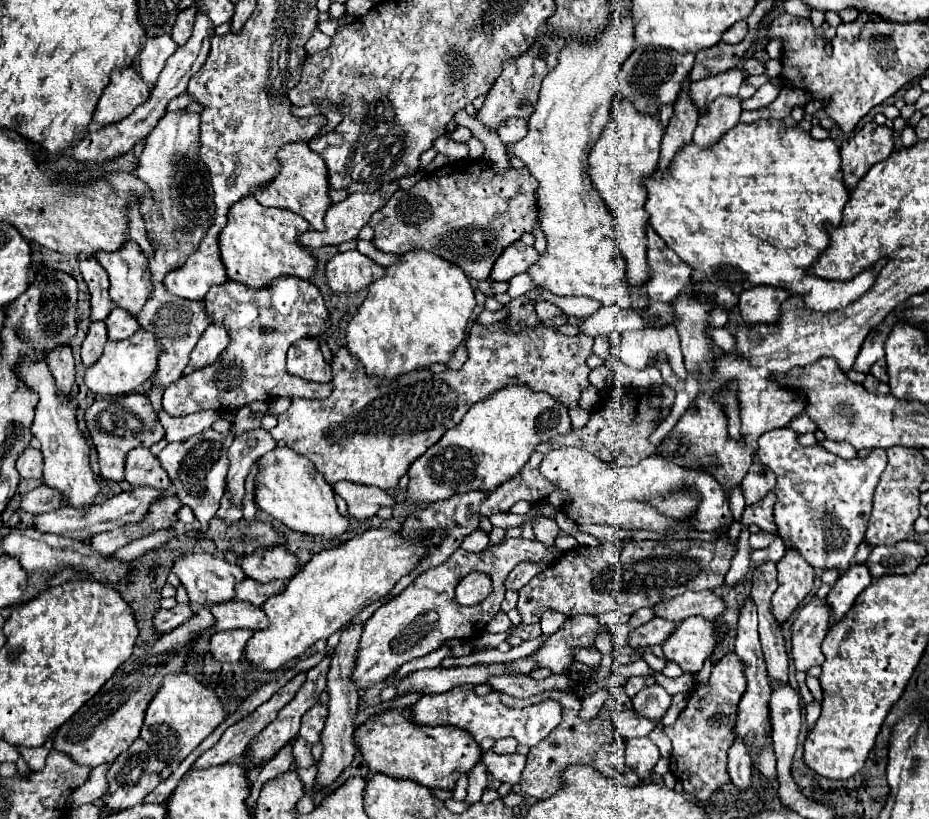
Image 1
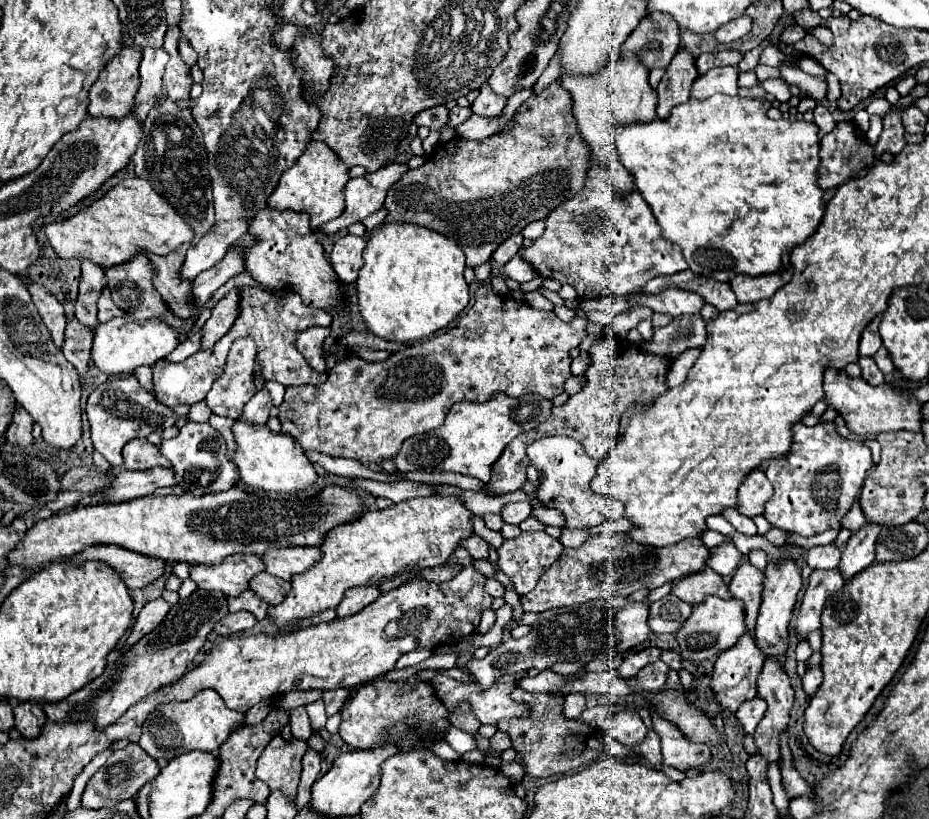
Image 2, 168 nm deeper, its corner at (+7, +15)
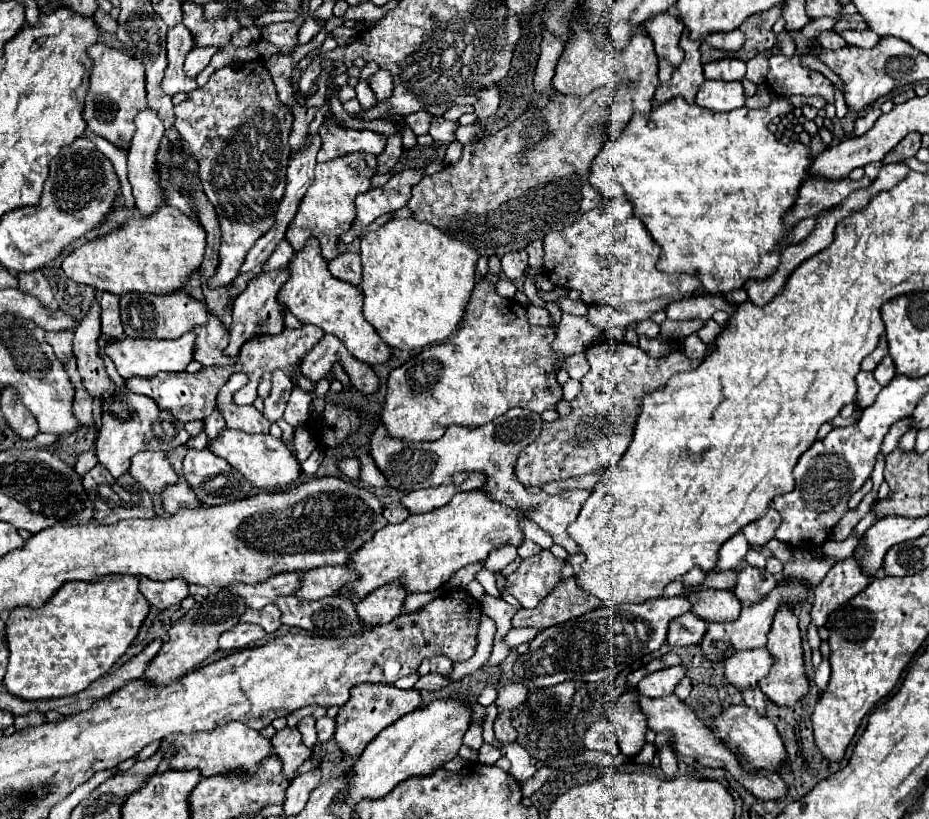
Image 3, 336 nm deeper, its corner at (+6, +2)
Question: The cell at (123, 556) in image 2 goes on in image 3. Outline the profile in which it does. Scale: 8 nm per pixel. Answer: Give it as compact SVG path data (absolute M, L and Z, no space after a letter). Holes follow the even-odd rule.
M140 578L140 592L152 608L164 610L172 604L182 602L188 596L188 584L182 578L168 580L168 582L156 582L150 578Z

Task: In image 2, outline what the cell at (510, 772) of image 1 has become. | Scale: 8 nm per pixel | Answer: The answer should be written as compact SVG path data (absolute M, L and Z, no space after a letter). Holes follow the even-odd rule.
M497 731L493 737L491 737L491 751L493 753L501 753L505 751L507 747L511 747L511 737L503 731Z

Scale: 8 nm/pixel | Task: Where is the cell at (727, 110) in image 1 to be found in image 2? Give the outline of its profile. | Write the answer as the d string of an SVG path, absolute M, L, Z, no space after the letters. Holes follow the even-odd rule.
M719 67L711 69L705 75L699 75L691 87L691 97L707 99L715 93L737 95L737 75L739 67Z

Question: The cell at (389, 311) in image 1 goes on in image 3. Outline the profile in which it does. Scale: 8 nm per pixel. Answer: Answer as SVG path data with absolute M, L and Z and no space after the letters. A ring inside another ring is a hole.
M414 218L406 220L390 220L380 230L368 232L362 236L362 268L364 280L360 284L364 294L364 318L374 326L378 336L390 346L398 350L416 350L432 344L440 344L450 338L464 316L470 294L474 290L474 266L476 266L476 250L472 250L464 242L456 242L448 234L438 228L416 222Z

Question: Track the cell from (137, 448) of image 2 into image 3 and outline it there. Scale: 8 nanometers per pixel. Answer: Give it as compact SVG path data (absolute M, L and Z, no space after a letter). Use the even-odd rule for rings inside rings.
M140 452L132 456L128 472L150 494L158 494L164 486L178 482L178 474L172 470L164 452Z

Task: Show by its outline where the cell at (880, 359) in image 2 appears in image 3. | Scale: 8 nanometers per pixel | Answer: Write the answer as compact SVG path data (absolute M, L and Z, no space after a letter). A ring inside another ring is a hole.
M886 356L886 358L876 366L876 370L874 370L874 378L876 378L882 386L886 386L894 376L896 376L894 362L892 362L890 356Z

